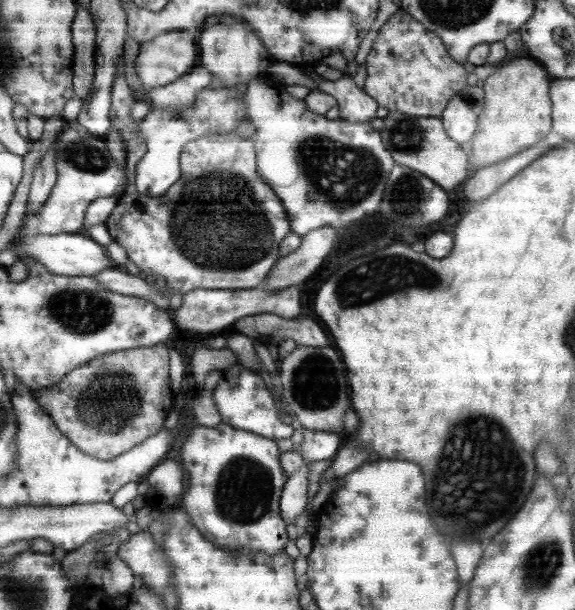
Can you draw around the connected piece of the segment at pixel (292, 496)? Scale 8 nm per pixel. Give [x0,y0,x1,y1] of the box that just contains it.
[280,459,311,524]

